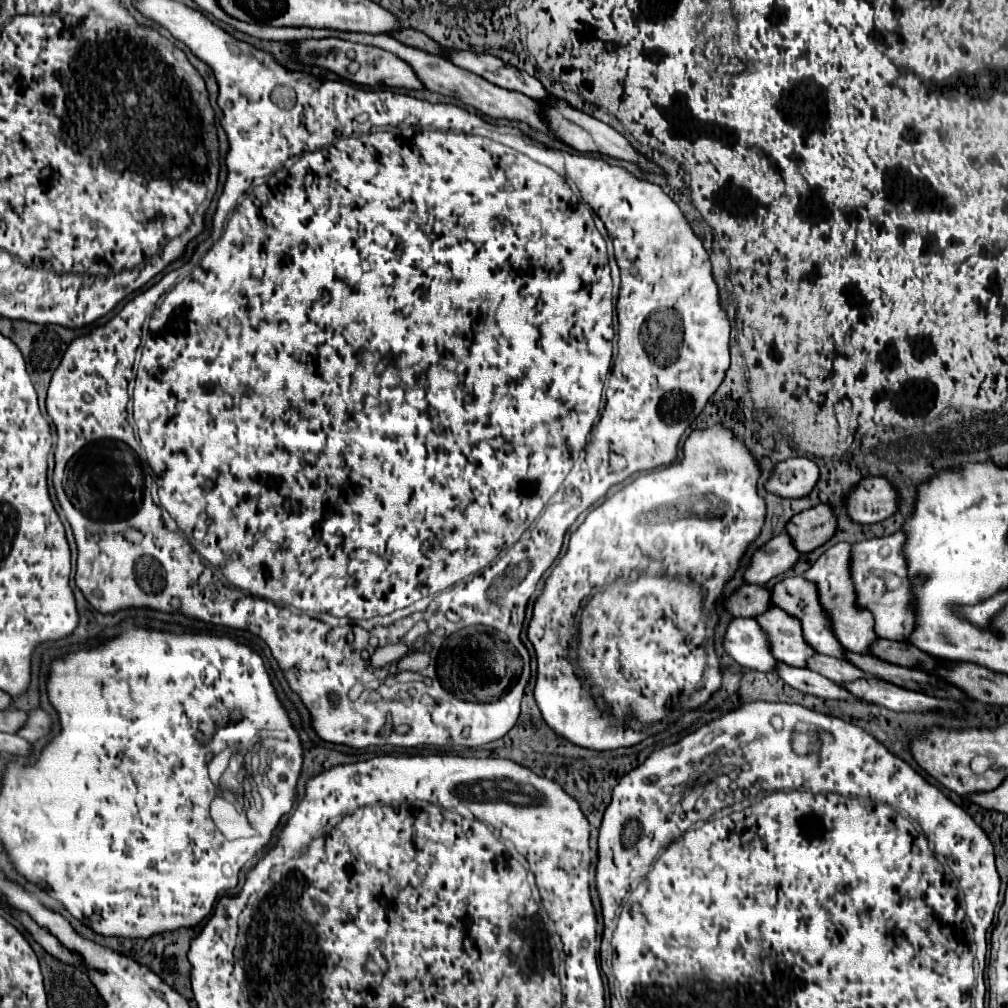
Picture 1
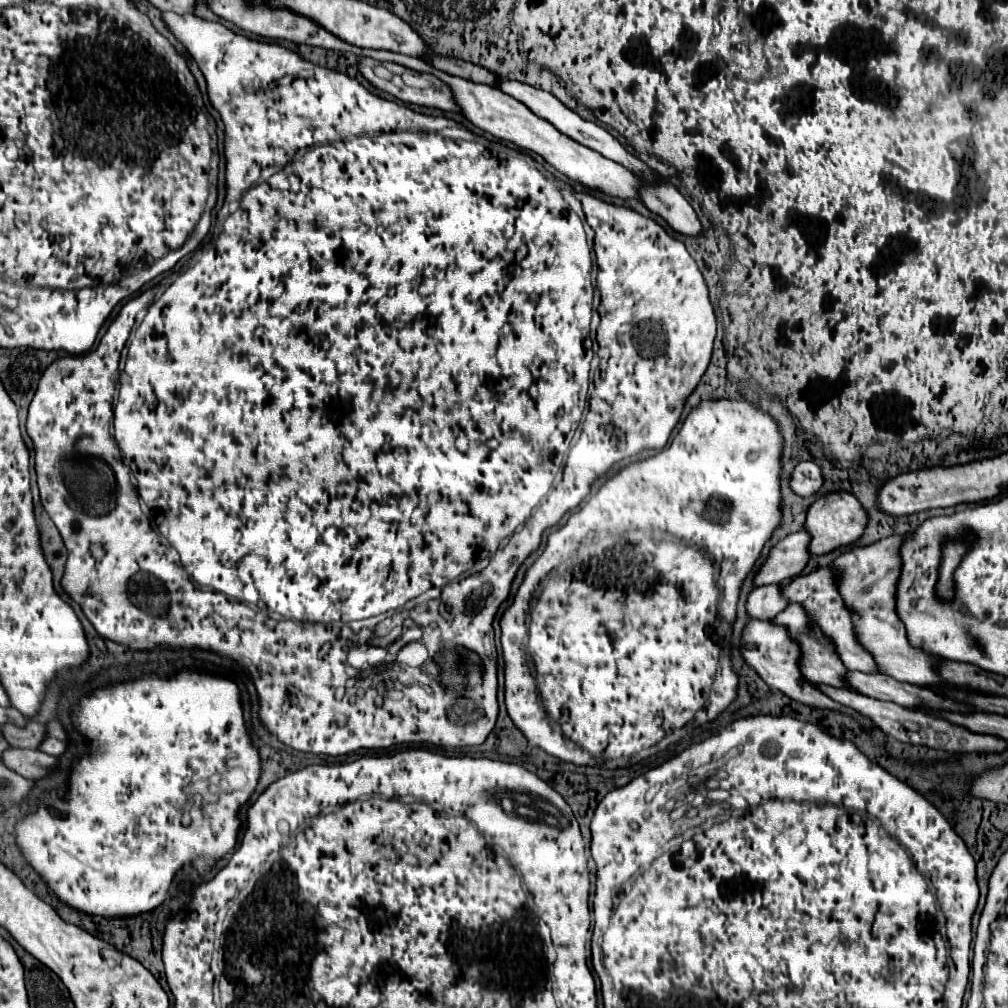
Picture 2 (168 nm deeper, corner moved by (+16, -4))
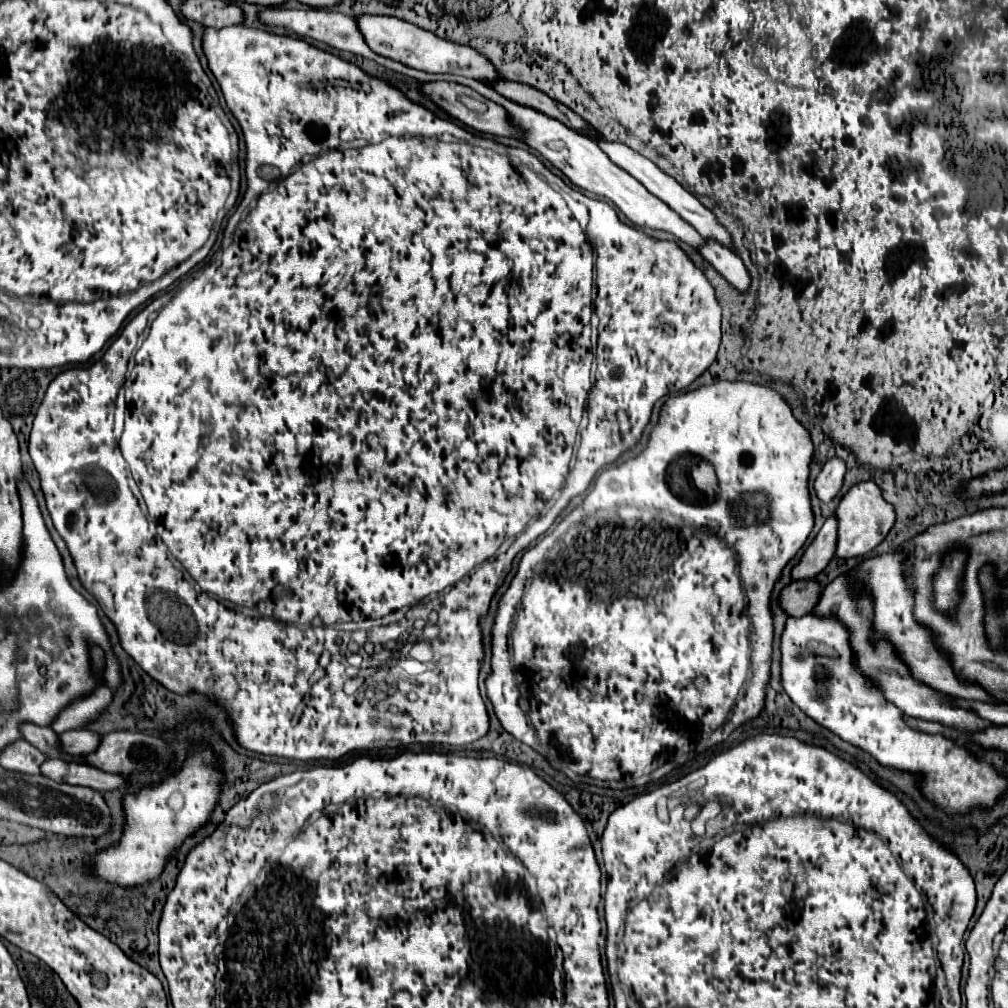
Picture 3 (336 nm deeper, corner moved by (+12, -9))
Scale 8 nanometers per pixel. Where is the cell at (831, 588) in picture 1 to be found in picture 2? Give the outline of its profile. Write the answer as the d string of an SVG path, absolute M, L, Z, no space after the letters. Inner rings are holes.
M890 536L870 546L856 546L848 552L842 552L828 566L842 576L840 596L844 598L844 606L852 610L852 618L856 618L856 634L860 634L860 642L864 640L864 646L868 646L872 658L876 658L880 672L908 684L940 686L942 680L934 672L938 656L930 656L908 644L906 630L894 610L894 592L900 576L900 544L902 536Z

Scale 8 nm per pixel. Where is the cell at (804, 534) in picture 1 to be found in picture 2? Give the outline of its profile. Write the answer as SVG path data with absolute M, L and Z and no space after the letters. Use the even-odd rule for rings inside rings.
M834 492L834 494L826 494L820 496L806 514L806 522L804 522L804 530L810 534L810 544L808 544L808 552L812 556L818 554L828 554L834 548L842 546L842 544L850 544L856 538L860 538L860 534L864 532L866 526L866 512L862 510L860 502L848 494L848 492Z

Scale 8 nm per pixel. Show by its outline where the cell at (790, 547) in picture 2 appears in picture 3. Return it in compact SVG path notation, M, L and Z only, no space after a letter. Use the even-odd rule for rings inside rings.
M830 515L822 525L822 531L804 551L800 563L792 569L792 579L806 579L820 575L836 555L836 539L838 539L838 519L836 515Z

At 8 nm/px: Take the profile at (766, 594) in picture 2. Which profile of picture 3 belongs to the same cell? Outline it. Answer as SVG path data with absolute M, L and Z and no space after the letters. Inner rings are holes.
M798 579L780 593L780 605L792 617L802 617L816 607L822 589L818 579Z

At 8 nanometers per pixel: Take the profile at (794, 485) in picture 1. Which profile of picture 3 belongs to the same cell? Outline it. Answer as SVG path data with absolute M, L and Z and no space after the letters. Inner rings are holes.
M832 457L826 461L826 465L822 467L820 475L814 481L814 489L820 501L830 503L842 489L844 483L844 475L846 475L846 461L840 457Z

